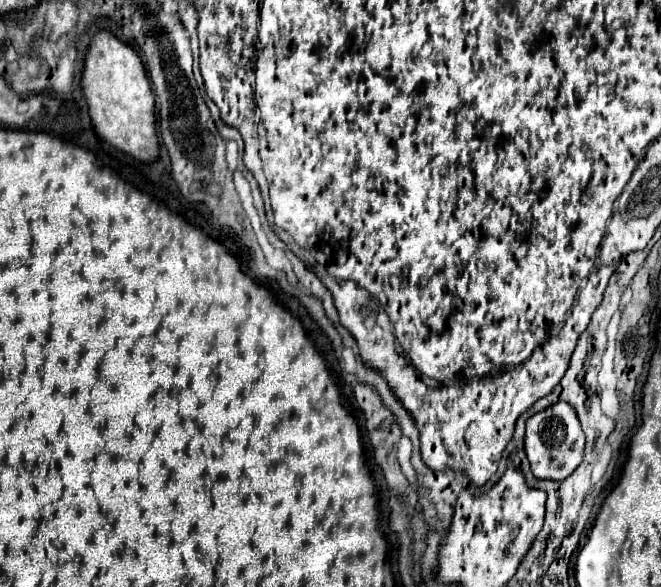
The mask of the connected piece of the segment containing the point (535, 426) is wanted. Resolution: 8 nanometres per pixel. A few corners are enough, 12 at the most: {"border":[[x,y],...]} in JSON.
{"border":[[574,407],[534,413],[524,439],[532,473],[562,481],[580,465]]}

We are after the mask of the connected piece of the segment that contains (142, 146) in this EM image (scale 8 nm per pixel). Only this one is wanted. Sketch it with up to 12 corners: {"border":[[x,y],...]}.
{"border":[[100,31],[82,85],[98,135],[158,161],[156,99],[138,53]]}

